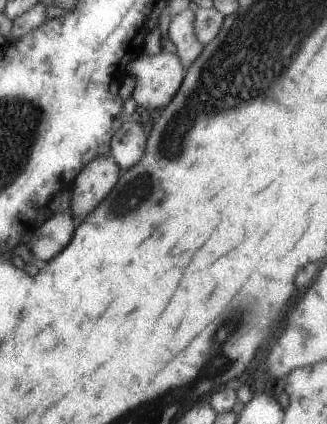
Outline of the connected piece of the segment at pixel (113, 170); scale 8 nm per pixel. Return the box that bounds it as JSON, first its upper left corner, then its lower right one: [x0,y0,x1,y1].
[69,156,121,224]

